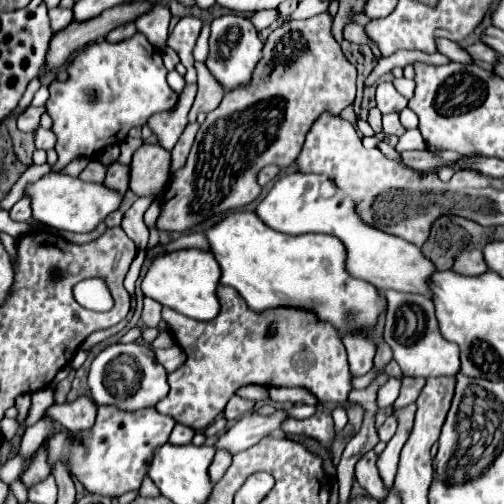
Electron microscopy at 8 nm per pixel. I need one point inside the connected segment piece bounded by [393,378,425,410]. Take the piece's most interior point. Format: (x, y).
(411, 387)

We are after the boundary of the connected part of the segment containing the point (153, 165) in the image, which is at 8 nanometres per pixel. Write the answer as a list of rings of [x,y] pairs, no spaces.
[[[143,142],[143,146],[133,154],[131,160],[129,188],[137,196],[157,198],[169,180],[169,172],[171,172],[169,156],[171,152],[159,148],[159,144]]]

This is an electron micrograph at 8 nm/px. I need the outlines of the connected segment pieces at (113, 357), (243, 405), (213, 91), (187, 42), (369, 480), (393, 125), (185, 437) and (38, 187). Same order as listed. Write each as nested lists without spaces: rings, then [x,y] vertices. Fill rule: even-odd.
[[[137,340],[129,344],[107,346],[91,364],[89,388],[97,404],[115,404],[123,410],[155,406],[169,394],[165,368],[155,362],[155,352]]]
[[[233,396],[229,400],[227,408],[225,408],[225,418],[227,420],[237,420],[237,418],[241,418],[243,414],[247,414],[251,410],[253,410],[253,402],[251,400],[243,400],[239,396]]]
[[[195,62],[195,68],[199,82],[197,82],[195,102],[189,112],[189,122],[195,122],[199,112],[211,112],[213,108],[217,108],[217,104],[221,102],[221,98],[225,94],[221,84],[217,84],[215,76],[205,68],[204,62]]]
[[[187,16],[187,18],[181,18],[177,22],[175,30],[169,34],[169,40],[167,40],[167,46],[179,54],[181,64],[187,68],[185,84],[197,82],[195,68],[193,68],[193,62],[195,62],[193,60],[193,48],[195,48],[195,42],[199,38],[199,32],[201,32],[201,20]]]
[[[373,450],[367,452],[365,456],[361,456],[361,460],[357,462],[357,468],[355,468],[355,478],[361,484],[361,488],[365,488],[369,492],[371,498],[383,500],[387,496],[387,492],[385,492],[383,482],[379,478],[375,460],[377,460],[377,454]]]
[[[391,112],[391,114],[383,116],[383,132],[385,134],[395,134],[395,136],[405,134],[405,126],[399,122],[399,112]]]
[[[177,424],[177,426],[173,428],[173,432],[171,432],[169,442],[171,442],[173,446],[185,446],[185,444],[191,444],[193,436],[195,436],[195,430],[193,430],[193,428],[187,428],[187,426],[183,426],[183,424]]]
[[[49,174],[41,178],[35,184],[29,184],[25,188],[25,194],[31,196],[31,208],[33,218],[45,226],[51,226],[55,230],[67,230],[67,232],[93,232],[105,218],[119,210],[123,204],[121,192],[113,192],[111,188],[105,188],[105,184],[95,182],[83,182],[81,178],[71,178],[63,174]]]

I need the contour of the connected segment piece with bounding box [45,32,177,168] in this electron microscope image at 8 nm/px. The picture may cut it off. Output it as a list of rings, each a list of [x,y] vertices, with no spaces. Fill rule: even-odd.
[[[139,32],[117,44],[89,44],[77,54],[69,64],[69,80],[53,80],[49,84],[51,98],[45,106],[53,118],[51,130],[57,136],[57,168],[65,168],[81,156],[97,156],[105,146],[123,142],[133,126],[143,126],[153,114],[173,108],[177,92],[171,90],[165,76],[167,68],[163,66],[161,52]]]

